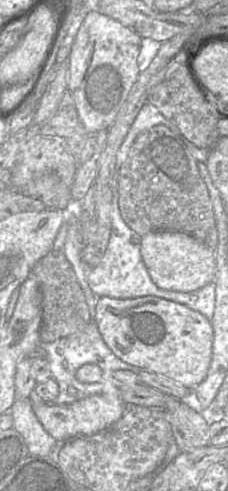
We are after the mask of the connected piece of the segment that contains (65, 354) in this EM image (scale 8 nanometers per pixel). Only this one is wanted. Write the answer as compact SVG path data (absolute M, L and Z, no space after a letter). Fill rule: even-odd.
M94 320L82 331L54 342L39 341L38 345L45 350L51 370L51 378L57 382L59 387L58 396L51 402L51 404L57 406L71 404L92 395L102 395L109 399L120 399L120 390L111 383L112 373L117 370L129 370L137 374L143 370L122 361L107 347ZM84 364L95 364L99 366L103 371L102 380L92 384L79 382L75 377L75 373Z

